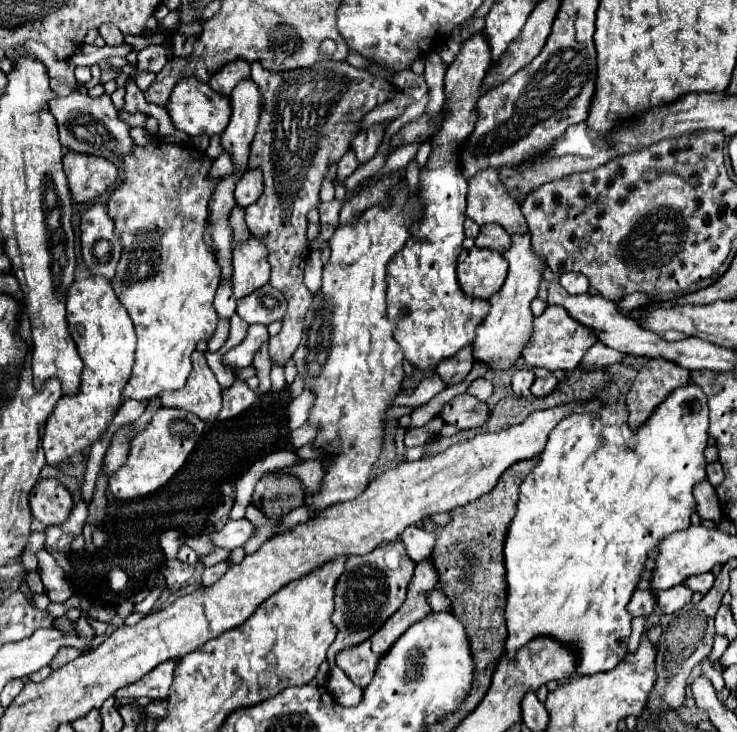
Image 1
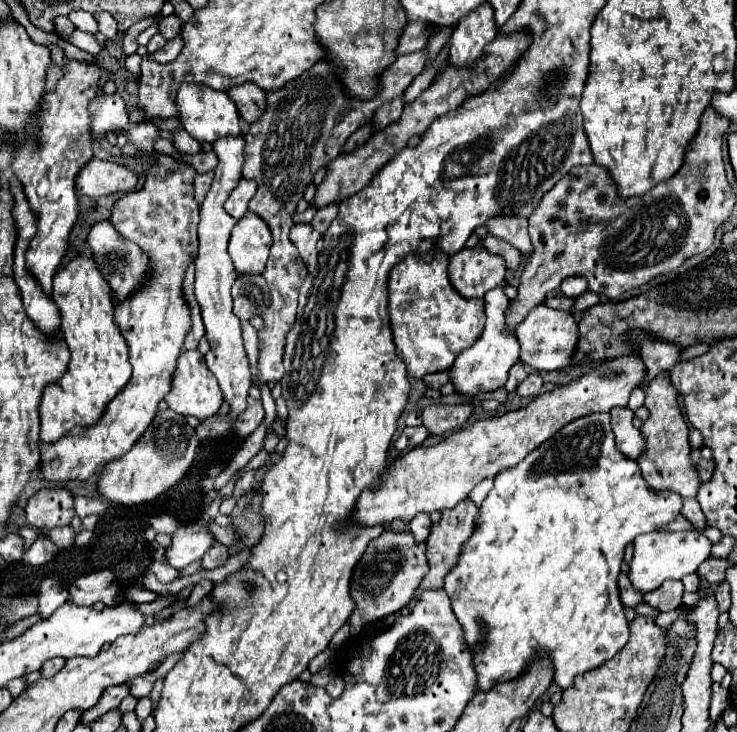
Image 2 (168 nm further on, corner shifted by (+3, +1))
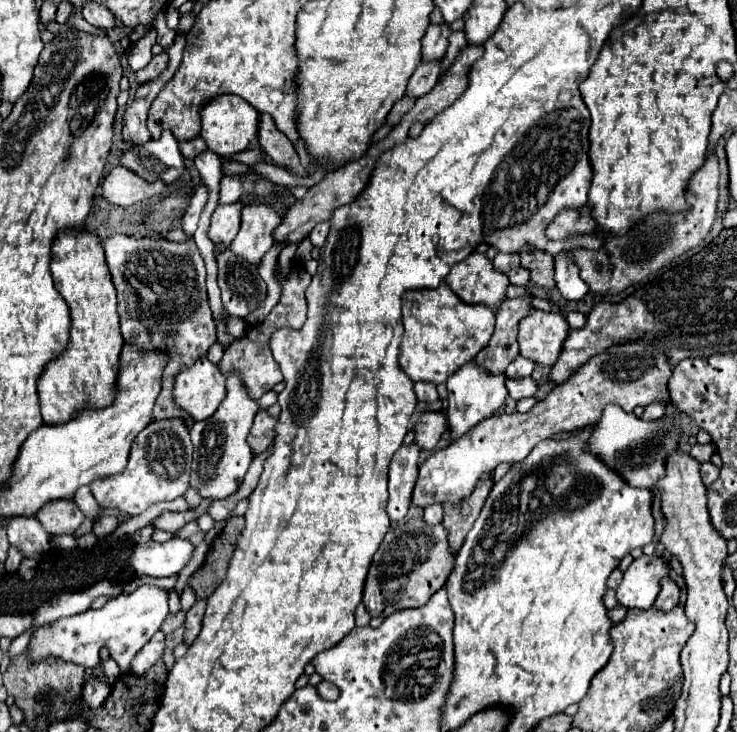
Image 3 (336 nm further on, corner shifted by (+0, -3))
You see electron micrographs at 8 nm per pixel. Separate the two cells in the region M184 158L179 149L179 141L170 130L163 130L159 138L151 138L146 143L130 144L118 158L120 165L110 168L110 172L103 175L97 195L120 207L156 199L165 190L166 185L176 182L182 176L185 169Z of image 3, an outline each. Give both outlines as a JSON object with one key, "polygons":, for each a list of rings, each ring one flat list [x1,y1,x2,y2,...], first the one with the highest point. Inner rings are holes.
{"polygons":[[[163,130,157,139,151,138,139,145,128,145,118,162,143,180,161,180,169,185,182,176,185,169,184,158,176,137,170,130]],[[117,165,103,175,98,196,110,204,128,207,134,203,156,199,165,190,165,182,148,182,134,172]]]}

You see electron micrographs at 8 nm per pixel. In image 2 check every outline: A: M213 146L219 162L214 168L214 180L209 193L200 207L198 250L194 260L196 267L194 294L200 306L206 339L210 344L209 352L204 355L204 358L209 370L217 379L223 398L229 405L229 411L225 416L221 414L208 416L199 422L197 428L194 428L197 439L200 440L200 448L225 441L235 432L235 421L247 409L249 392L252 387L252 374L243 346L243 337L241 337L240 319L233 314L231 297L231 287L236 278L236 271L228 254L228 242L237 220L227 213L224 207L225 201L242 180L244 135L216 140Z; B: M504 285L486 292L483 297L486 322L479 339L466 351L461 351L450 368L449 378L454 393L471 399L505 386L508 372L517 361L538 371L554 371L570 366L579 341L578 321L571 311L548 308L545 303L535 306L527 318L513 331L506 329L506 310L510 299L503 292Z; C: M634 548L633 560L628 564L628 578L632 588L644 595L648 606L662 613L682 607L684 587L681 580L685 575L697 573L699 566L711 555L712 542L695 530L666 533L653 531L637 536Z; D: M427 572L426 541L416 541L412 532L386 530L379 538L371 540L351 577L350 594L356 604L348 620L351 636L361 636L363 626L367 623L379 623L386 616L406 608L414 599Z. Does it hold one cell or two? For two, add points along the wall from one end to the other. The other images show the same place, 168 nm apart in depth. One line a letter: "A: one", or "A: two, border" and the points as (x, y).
A: one
B: two, border (513, 331), (518, 344), (519, 360)
C: two, border (680, 581), (678, 579), (666, 579), (657, 588), (644, 595)
D: one

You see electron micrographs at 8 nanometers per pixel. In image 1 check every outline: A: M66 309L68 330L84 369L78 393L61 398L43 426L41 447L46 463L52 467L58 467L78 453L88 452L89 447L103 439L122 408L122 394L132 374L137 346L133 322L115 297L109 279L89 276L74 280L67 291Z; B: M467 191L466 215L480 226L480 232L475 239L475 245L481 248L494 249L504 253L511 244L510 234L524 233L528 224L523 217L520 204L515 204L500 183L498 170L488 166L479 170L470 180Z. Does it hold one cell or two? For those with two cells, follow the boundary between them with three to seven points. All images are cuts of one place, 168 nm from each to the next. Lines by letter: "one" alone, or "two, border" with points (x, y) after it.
A: one
B: two, border (480, 226), (487, 222), (497, 222), (509, 234)

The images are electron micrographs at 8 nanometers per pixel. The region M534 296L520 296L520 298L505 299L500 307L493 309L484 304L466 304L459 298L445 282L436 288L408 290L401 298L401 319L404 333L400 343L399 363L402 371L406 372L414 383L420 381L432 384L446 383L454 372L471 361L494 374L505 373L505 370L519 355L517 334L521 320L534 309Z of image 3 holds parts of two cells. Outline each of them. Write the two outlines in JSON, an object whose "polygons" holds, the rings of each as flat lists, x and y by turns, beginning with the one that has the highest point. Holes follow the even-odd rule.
{"polygons":[[[443,282,436,288,406,291,401,298,401,319,404,325,399,356,402,371,414,383,422,381,439,385,446,383,460,367,474,361,478,352,488,345,495,328,495,309,484,304,466,304]],[[534,296,505,299,495,309,495,328,488,345,478,352,474,361,494,374,505,373,505,370,519,355,517,334,521,320,534,309]]]}

